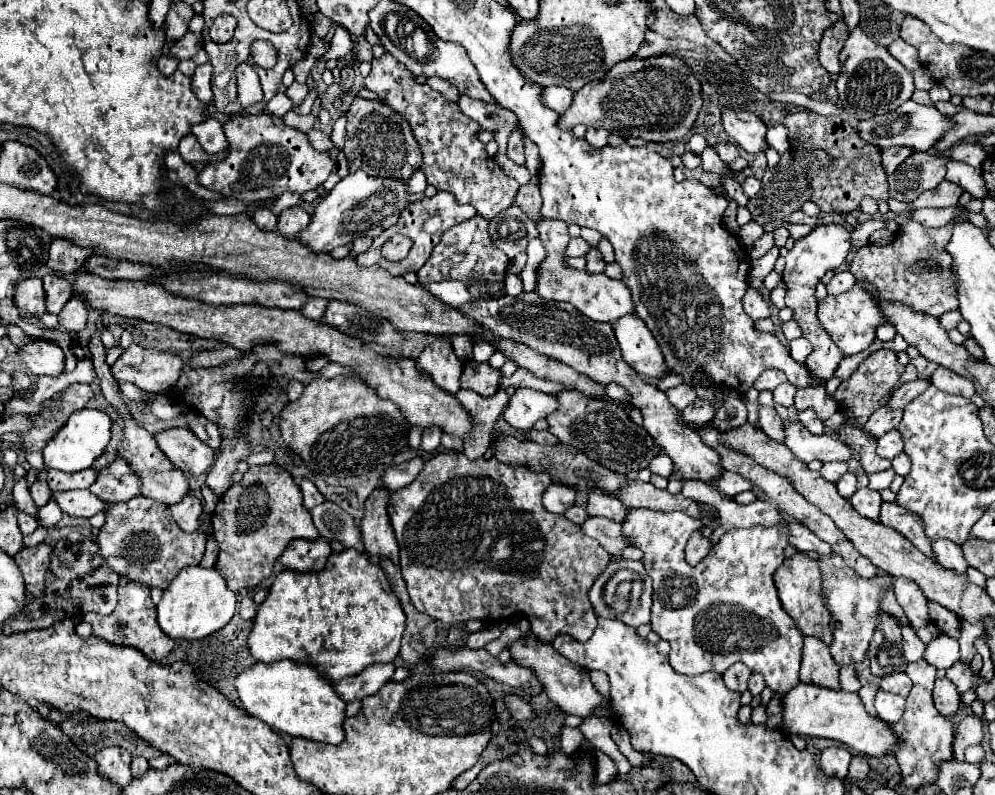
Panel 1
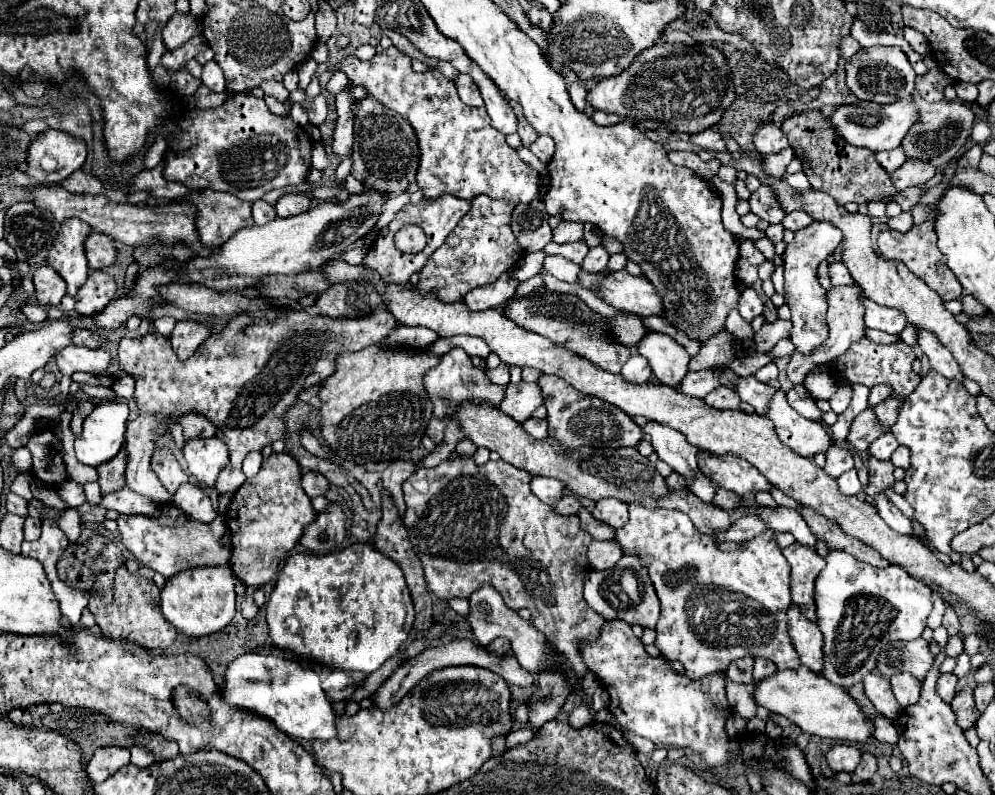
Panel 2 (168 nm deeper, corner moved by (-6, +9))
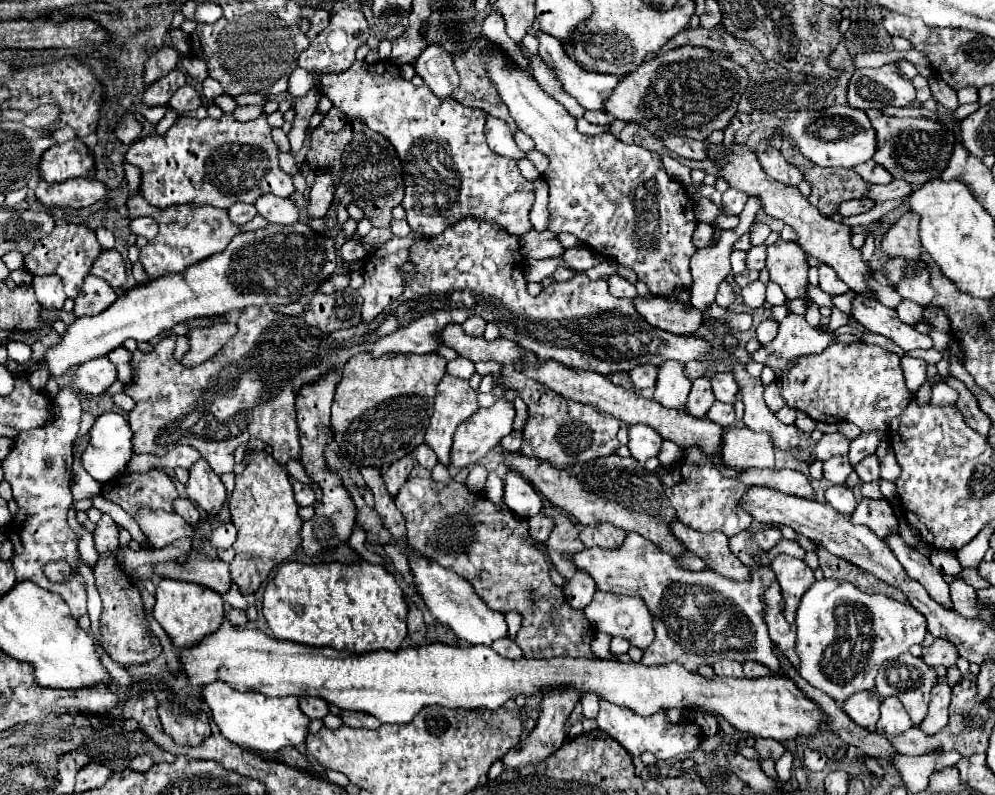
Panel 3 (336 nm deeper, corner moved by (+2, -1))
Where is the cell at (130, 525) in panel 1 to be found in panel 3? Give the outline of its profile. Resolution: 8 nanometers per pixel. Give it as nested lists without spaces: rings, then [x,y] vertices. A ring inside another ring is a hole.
[[[194,549],[190,551],[190,559],[186,565],[178,565],[176,561],[168,561],[162,565],[156,565],[156,573],[162,577],[174,577],[180,581],[204,585],[220,595],[228,593],[230,585],[232,585],[228,563],[206,559],[200,551],[194,551]]]

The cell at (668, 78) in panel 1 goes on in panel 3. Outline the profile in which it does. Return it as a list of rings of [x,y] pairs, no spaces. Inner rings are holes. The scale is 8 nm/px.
[[[688,45],[656,55],[650,61],[642,63],[632,75],[626,75],[614,89],[614,95],[610,95],[610,101],[606,101],[606,113],[622,121],[640,123],[656,137],[682,135],[704,141],[712,131],[728,127],[746,87],[748,87],[748,73],[742,65],[734,63],[726,55],[714,55],[710,49]]]

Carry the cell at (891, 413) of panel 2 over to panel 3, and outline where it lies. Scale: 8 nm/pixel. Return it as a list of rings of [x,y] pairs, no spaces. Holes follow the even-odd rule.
[[[870,431],[870,433],[860,433],[858,439],[854,439],[850,443],[850,451],[848,451],[848,459],[850,459],[850,465],[854,467],[856,463],[860,463],[864,457],[872,455],[878,447],[878,443],[882,441],[882,431]]]

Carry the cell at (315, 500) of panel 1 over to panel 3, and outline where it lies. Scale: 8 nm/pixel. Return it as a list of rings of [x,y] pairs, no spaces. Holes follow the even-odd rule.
[[[294,481],[294,497],[296,497],[296,503],[298,503],[300,507],[312,505],[312,503],[316,501],[316,497],[314,497],[314,491],[312,491],[308,485],[304,485],[304,483],[298,483],[298,481]]]

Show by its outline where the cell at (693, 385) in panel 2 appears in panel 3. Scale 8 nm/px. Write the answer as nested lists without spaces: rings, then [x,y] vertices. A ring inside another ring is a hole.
[[[700,377],[692,383],[692,391],[688,395],[688,413],[694,417],[704,417],[710,409],[710,405],[716,401],[712,387],[710,387],[710,379],[708,377]]]

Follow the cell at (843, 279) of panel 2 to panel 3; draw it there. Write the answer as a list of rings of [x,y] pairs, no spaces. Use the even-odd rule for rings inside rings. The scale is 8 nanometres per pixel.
[[[820,265],[818,267],[820,273],[820,289],[830,293],[830,295],[840,295],[840,293],[848,293],[850,289],[846,289],[846,283],[834,273],[834,269],[830,269],[830,265]]]

